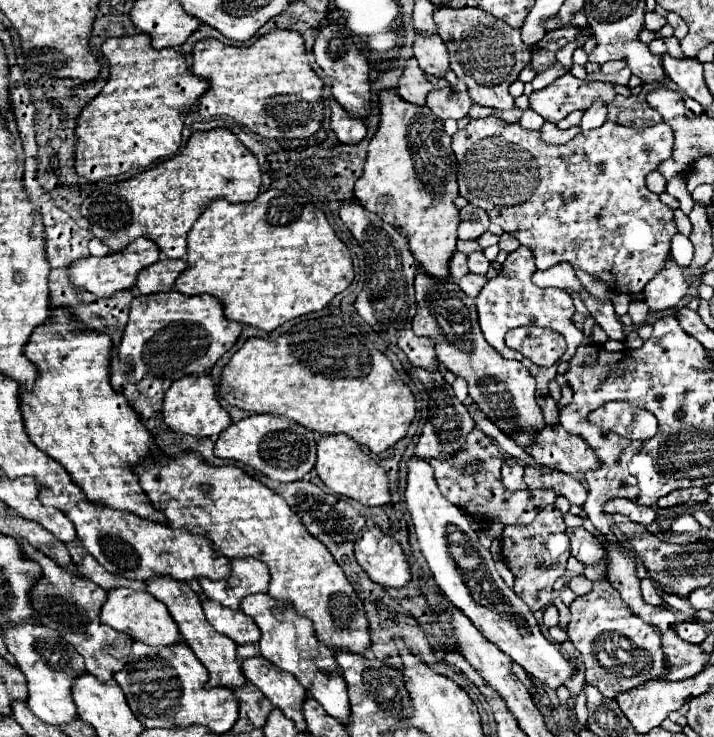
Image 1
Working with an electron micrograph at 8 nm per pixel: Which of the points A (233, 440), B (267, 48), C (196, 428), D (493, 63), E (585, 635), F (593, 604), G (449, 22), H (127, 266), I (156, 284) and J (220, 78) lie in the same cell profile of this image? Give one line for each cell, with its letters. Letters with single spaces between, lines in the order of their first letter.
A
B J
C
D G
E F
H
I

